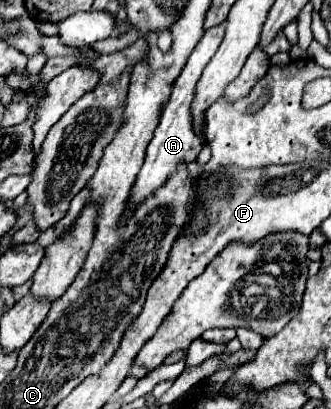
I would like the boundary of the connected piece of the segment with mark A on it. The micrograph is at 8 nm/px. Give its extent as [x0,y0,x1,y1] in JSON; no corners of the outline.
[121,23,225,221]

